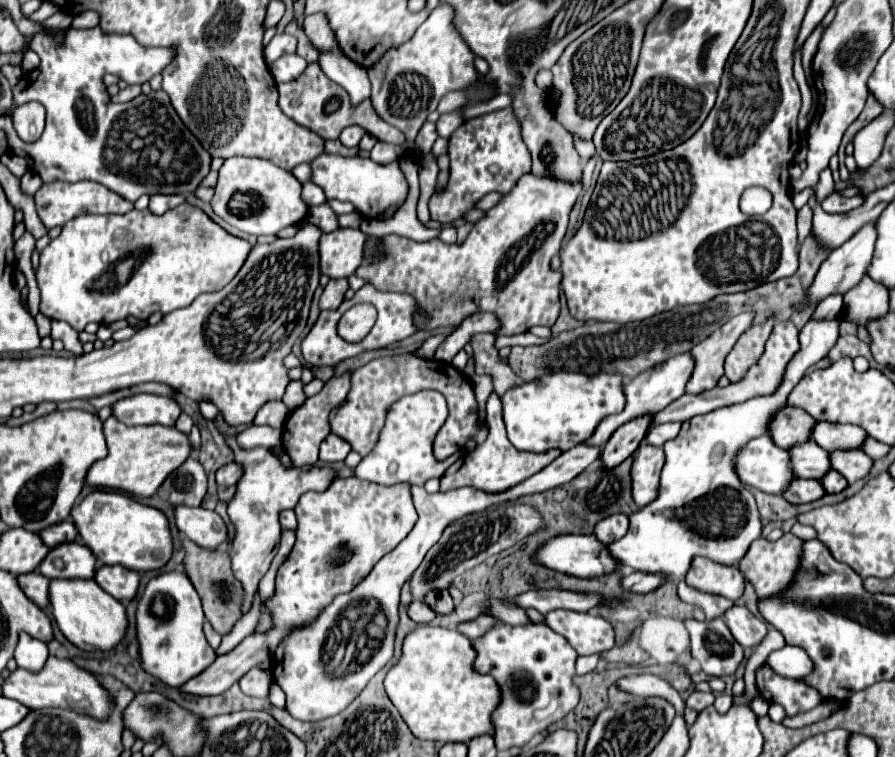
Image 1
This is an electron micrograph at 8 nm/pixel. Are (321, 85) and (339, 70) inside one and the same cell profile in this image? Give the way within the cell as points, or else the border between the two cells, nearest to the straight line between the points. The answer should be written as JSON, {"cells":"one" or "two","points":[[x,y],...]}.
{"cells":"two","points":[[318,63],[327,75],[327,78],[340,84],[347,90],[352,105],[360,104],[363,100],[370,98]]}

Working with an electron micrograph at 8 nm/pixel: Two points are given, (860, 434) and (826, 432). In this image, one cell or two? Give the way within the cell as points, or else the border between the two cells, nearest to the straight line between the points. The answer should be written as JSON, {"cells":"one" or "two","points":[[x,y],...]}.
{"cells":"one","points":[[843,438]]}

